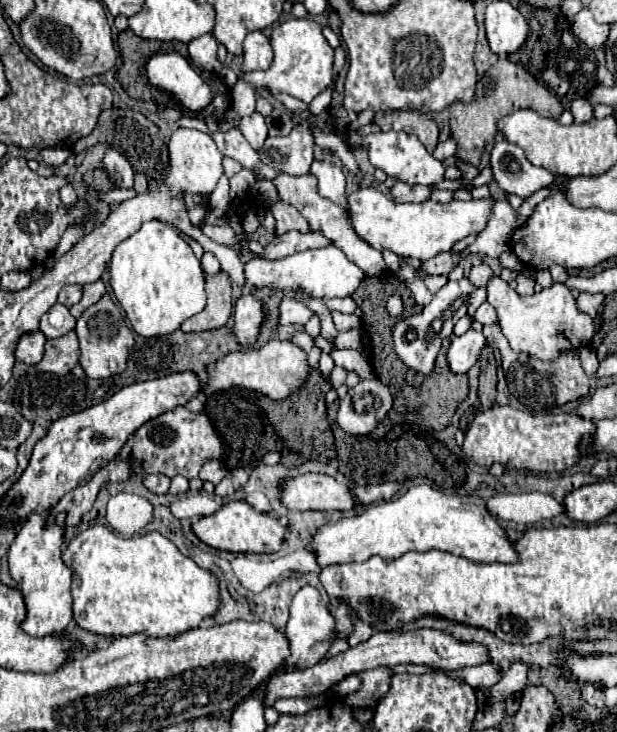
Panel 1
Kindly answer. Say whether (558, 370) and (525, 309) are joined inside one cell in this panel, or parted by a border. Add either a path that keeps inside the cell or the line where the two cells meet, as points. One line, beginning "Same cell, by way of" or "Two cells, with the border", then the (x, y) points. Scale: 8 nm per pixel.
Two cells, with the border (497, 322), (515, 353), (526, 353), (532, 358), (537, 358), (544, 362), (553, 362), (558, 360), (565, 351), (578, 352)

